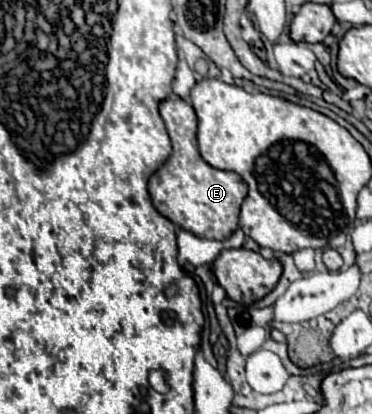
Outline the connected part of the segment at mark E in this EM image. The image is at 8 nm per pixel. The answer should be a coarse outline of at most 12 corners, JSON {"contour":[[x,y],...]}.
{"contour":[[160,103],[172,155],[148,181],[154,207],[196,237],[238,229],[248,185],[200,157],[198,119]]}

